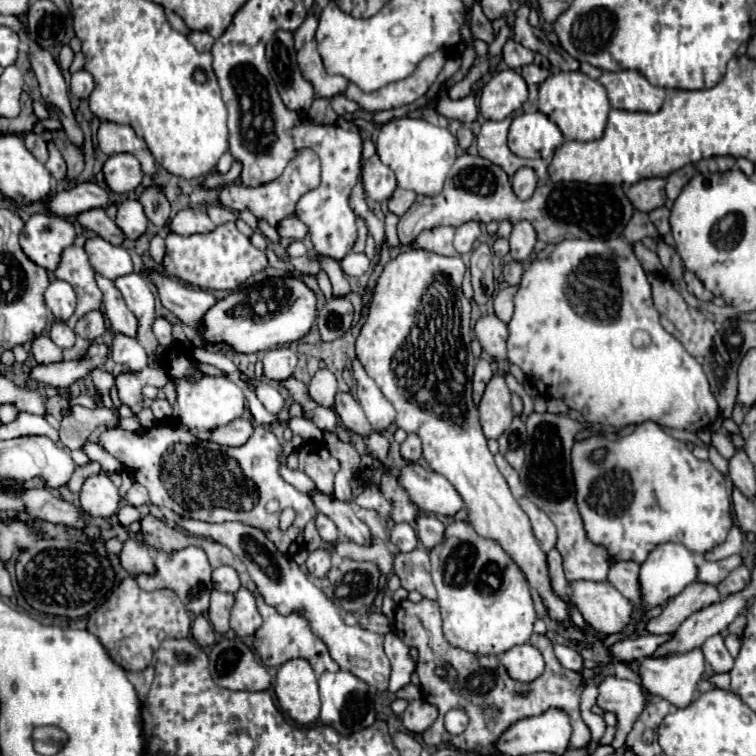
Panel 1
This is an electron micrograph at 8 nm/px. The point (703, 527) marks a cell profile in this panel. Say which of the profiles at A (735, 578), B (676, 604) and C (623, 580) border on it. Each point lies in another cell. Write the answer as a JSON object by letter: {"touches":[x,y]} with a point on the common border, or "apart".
{"A":"apart","B":"apart","C":{"touches":[629,560]}}

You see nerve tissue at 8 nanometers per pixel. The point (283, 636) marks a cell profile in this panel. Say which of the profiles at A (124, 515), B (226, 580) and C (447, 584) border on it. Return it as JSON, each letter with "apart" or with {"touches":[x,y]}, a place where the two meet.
{"A":"apart","B":"apart","C":"apart"}

